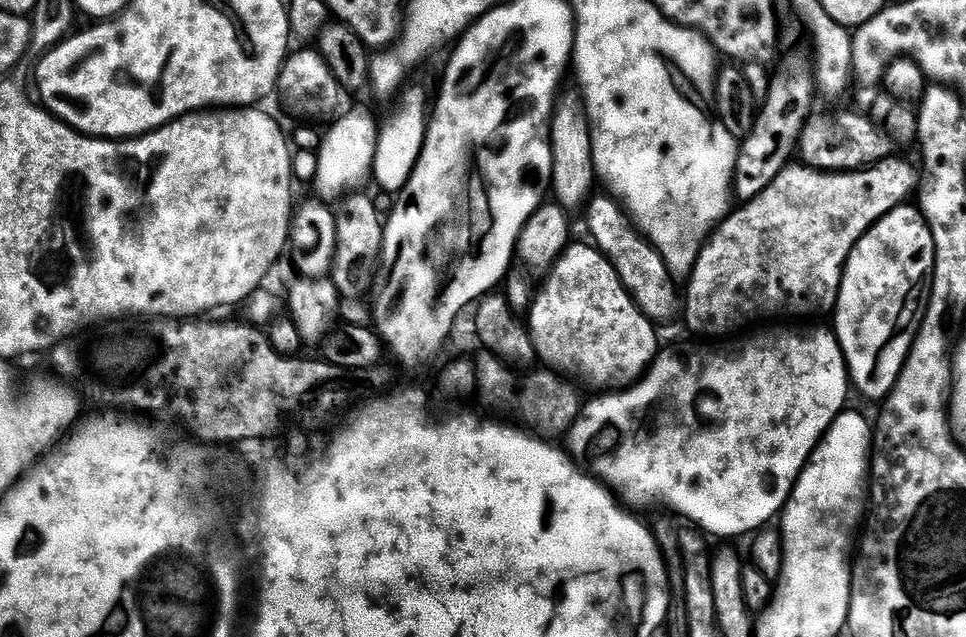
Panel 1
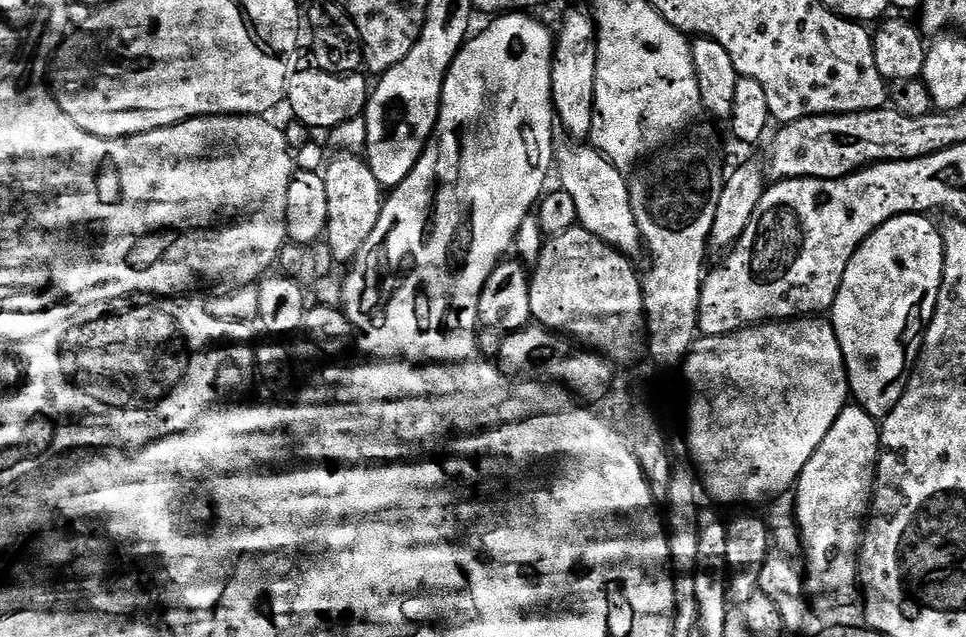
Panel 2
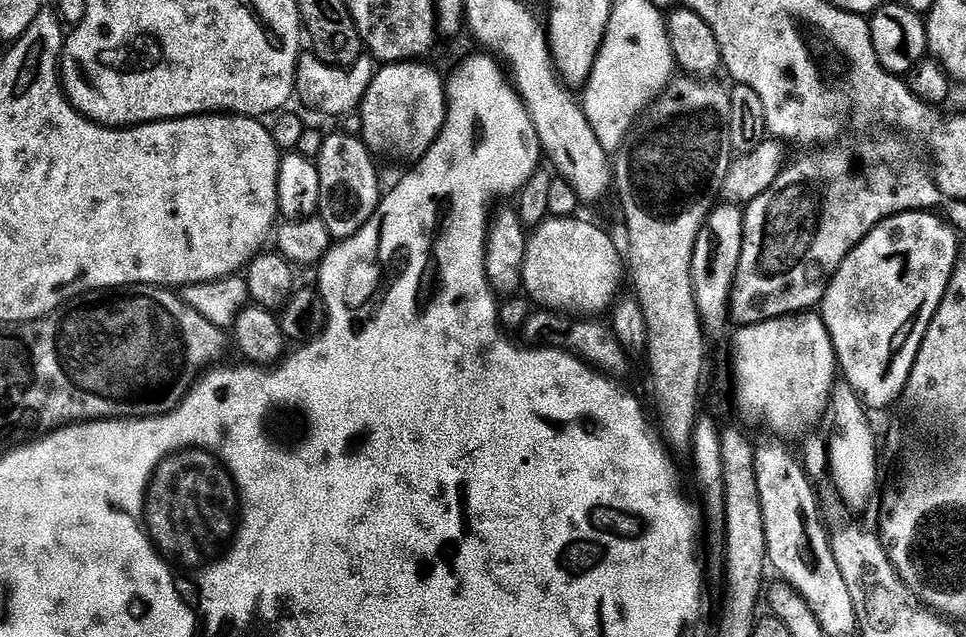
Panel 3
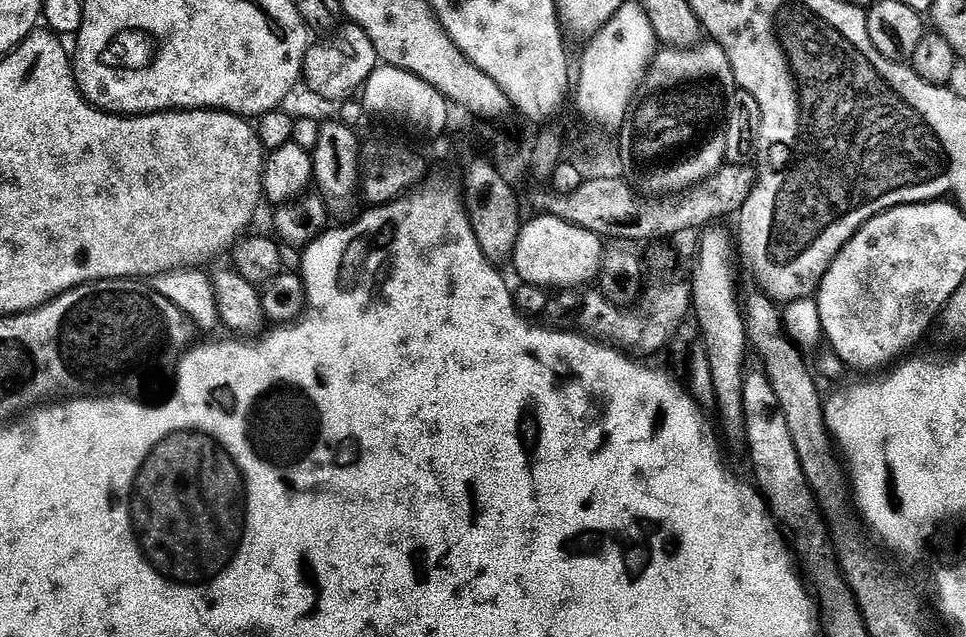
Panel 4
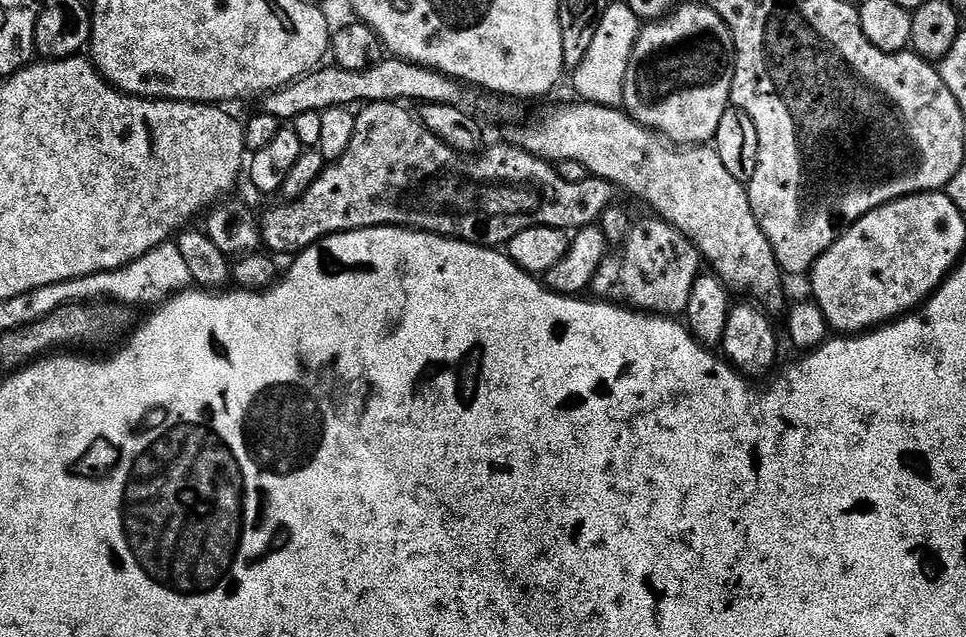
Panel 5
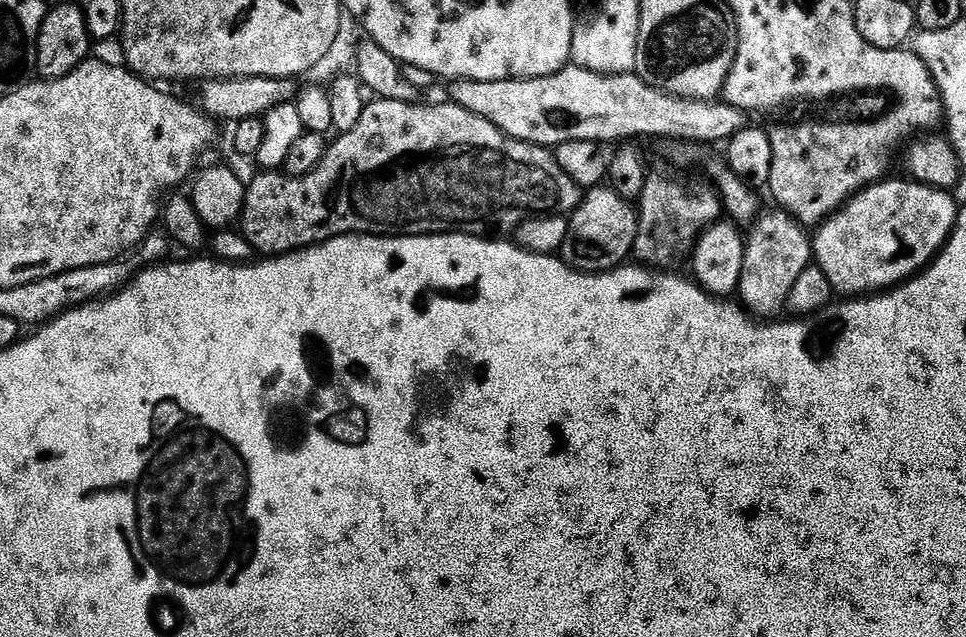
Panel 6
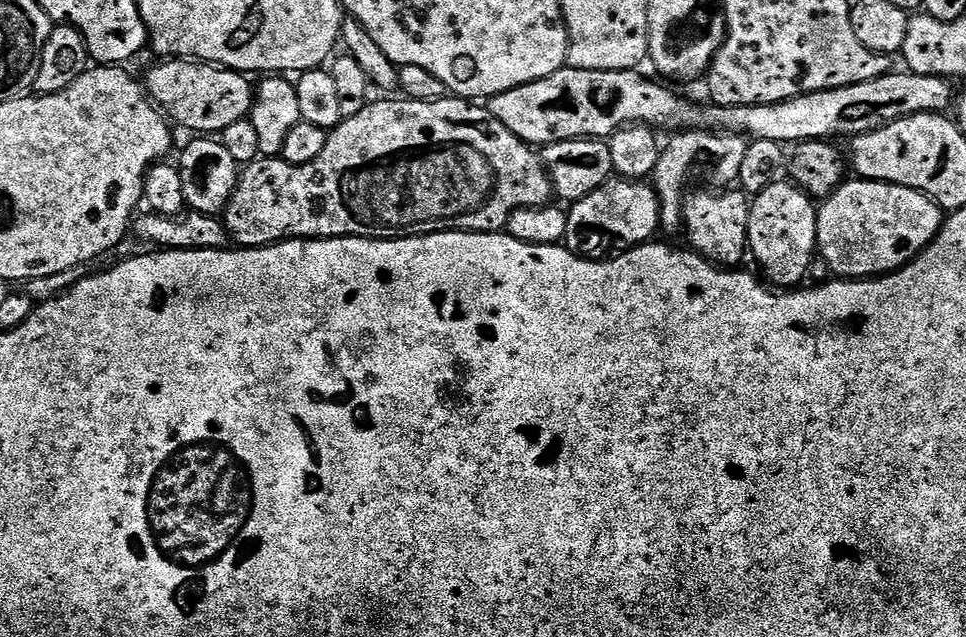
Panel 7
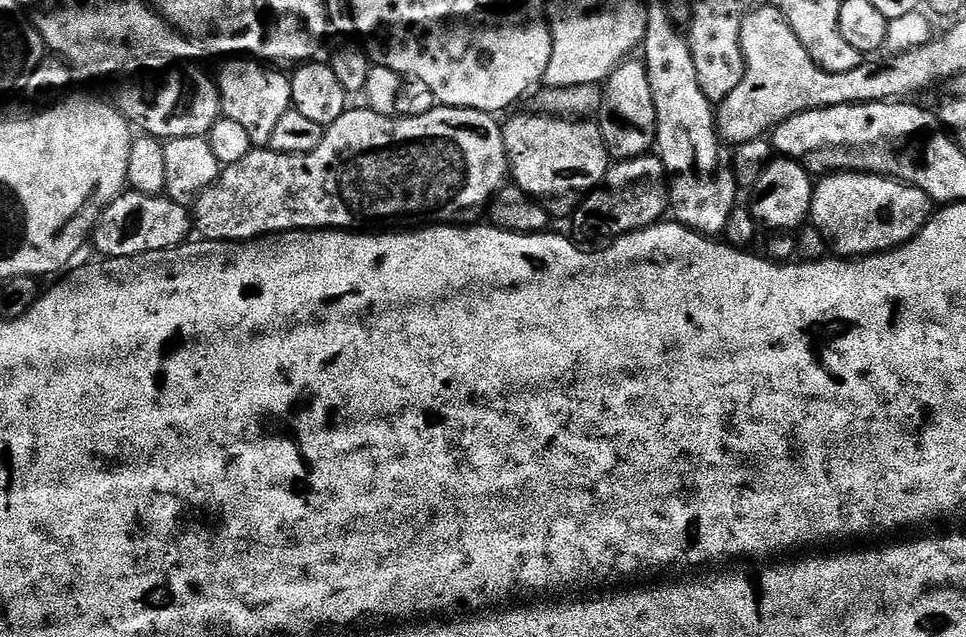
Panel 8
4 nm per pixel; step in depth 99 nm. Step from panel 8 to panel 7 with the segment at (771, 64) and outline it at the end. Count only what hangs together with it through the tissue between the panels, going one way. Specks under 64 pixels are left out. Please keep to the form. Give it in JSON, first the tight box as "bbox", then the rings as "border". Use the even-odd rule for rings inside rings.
{"bbox":[651,129,749,233],"border":[[[687,129],[675,133],[667,146],[661,149],[658,164],[652,171],[651,179],[656,191],[658,212],[661,229],[666,233],[678,231],[683,227],[682,205],[686,195],[683,188],[688,172],[700,154],[714,158],[724,158],[724,168],[720,169],[718,176],[722,180],[737,181],[740,177],[743,155],[746,154],[749,143],[745,137],[735,133],[718,133],[707,129]]]}

